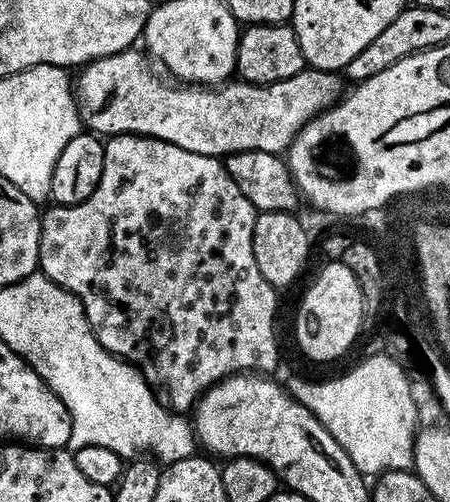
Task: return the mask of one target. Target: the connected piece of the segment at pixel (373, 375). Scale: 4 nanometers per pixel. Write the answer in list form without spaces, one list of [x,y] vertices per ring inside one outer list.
[[[378,352],[349,372],[325,382],[291,378],[285,382],[291,397],[312,413],[331,434],[362,475],[410,471],[420,420],[412,401],[406,372],[393,358]]]

